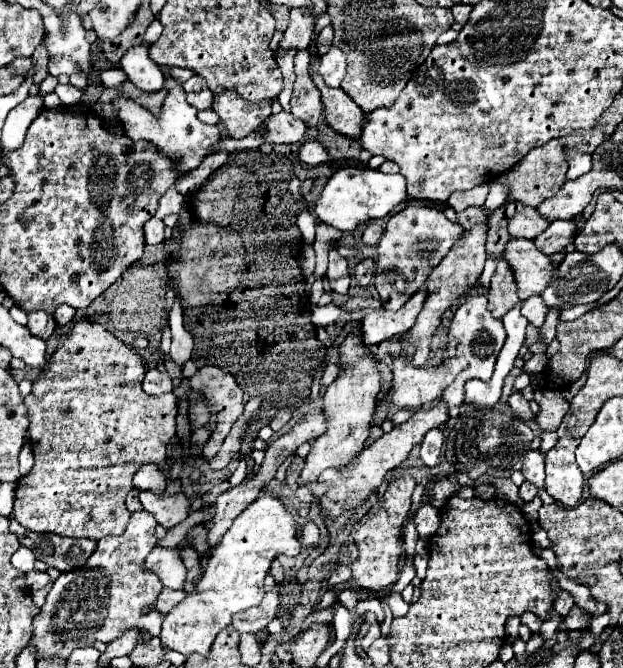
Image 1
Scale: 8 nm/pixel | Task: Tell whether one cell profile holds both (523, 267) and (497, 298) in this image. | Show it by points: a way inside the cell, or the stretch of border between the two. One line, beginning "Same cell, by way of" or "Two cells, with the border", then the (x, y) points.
Two cells, with the border (501, 257), (505, 258), (513, 266), (514, 278), (516, 279), (518, 294), (521, 298), (521, 301)

